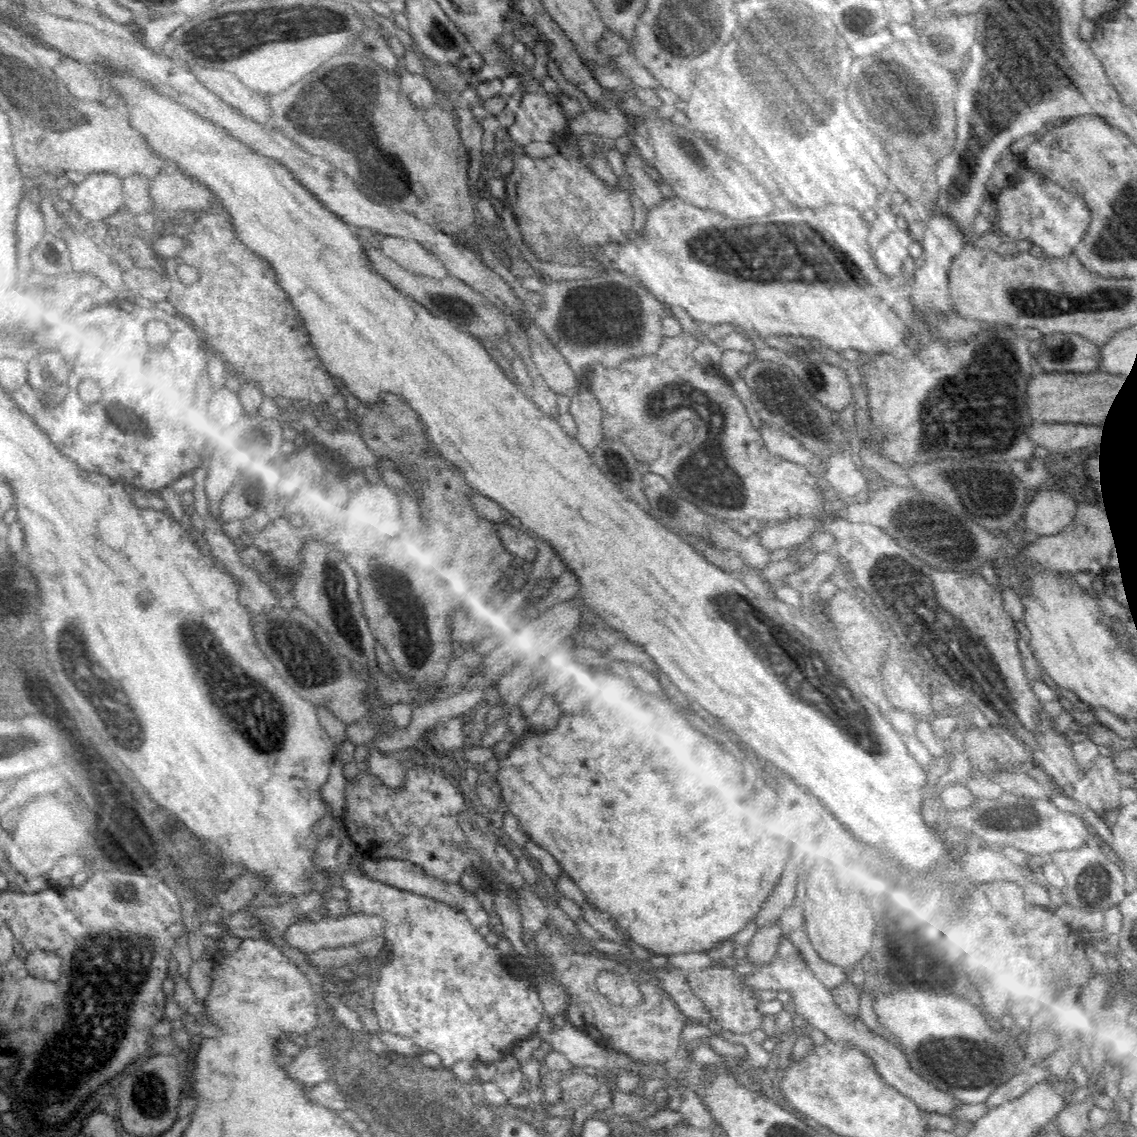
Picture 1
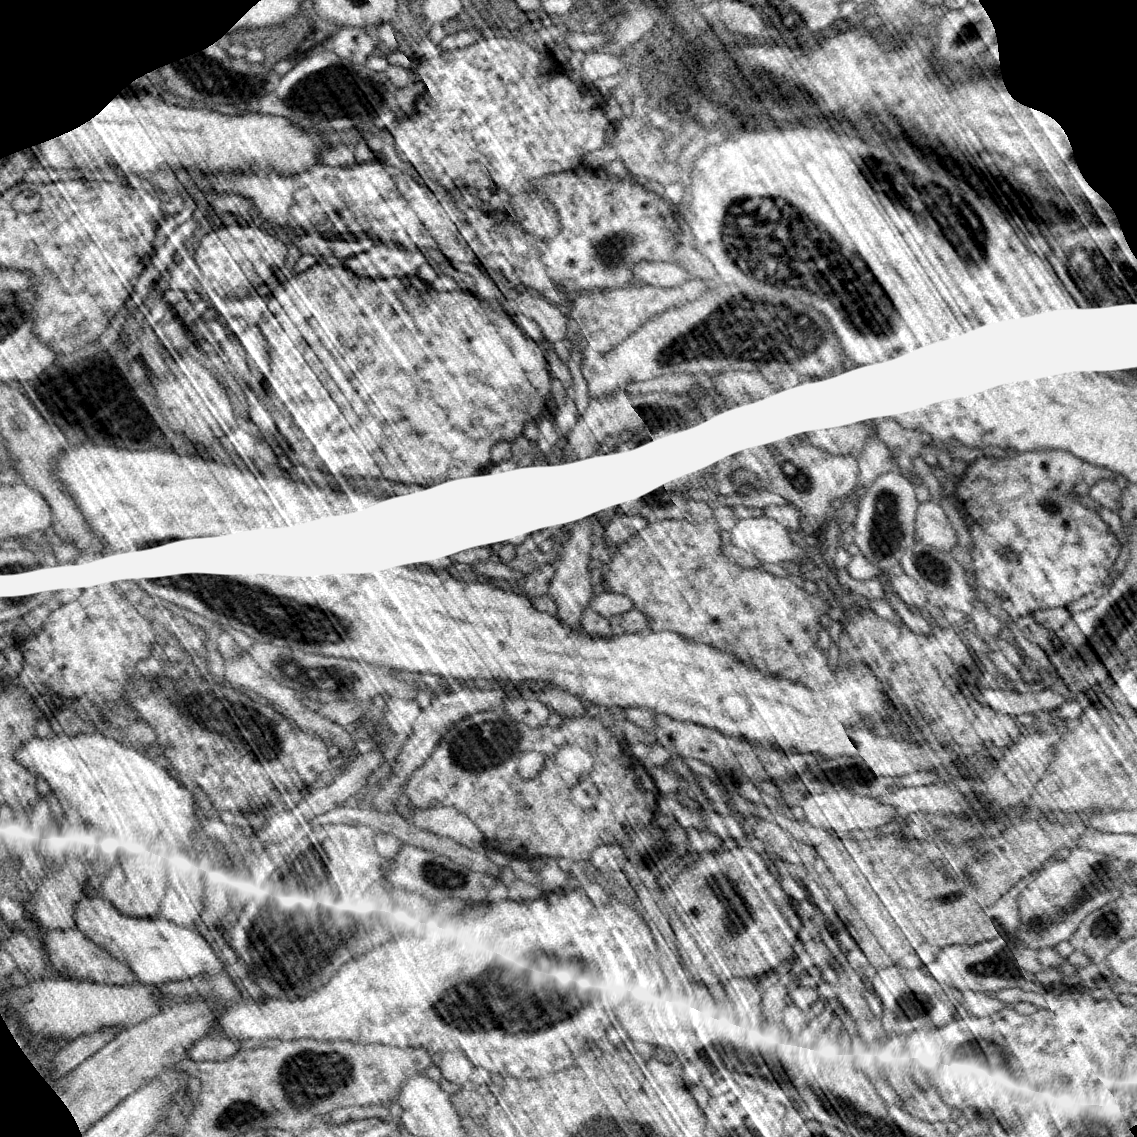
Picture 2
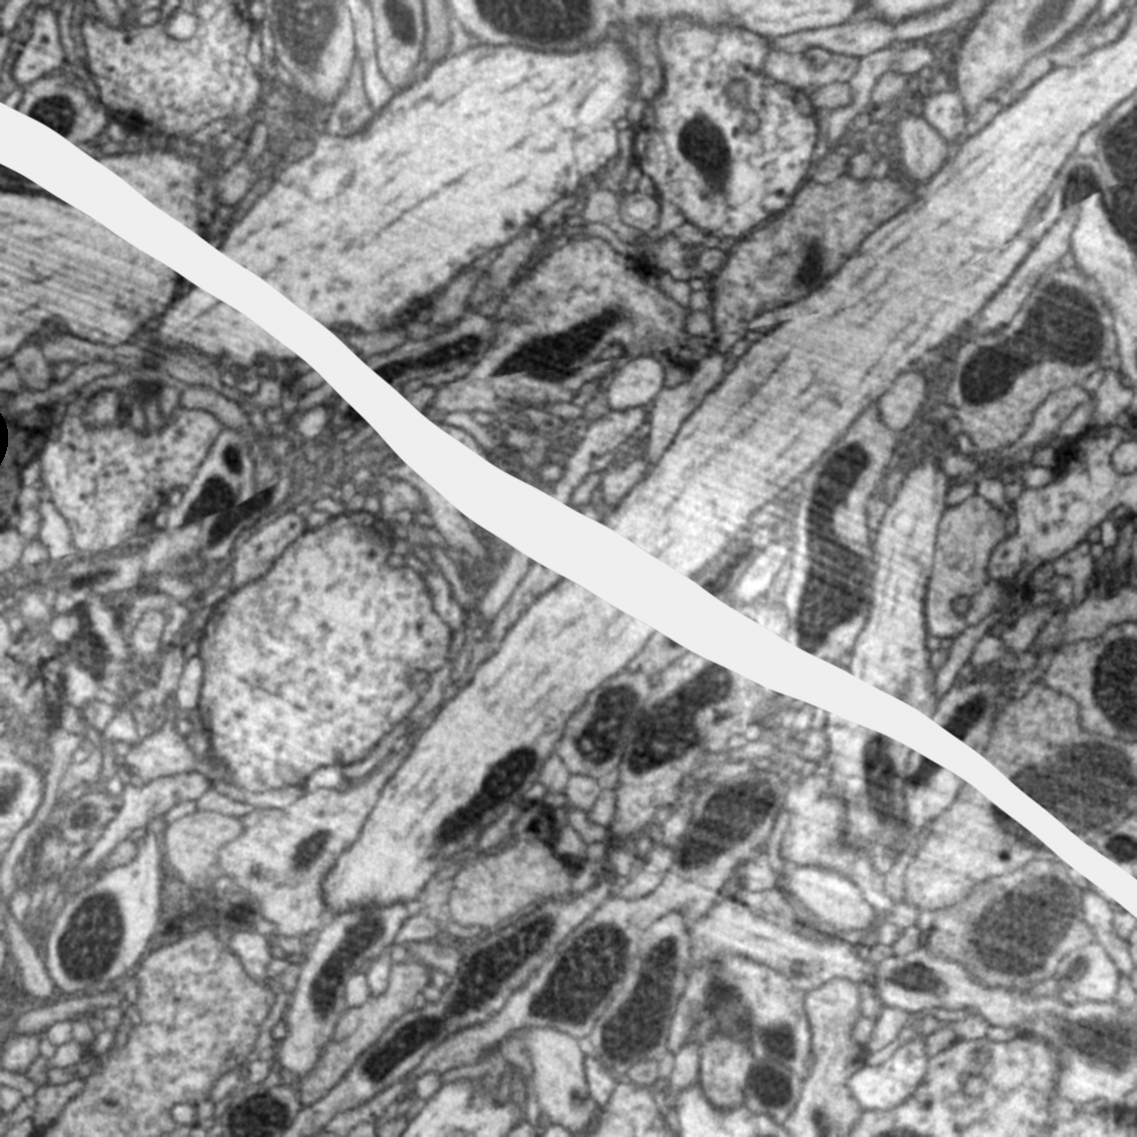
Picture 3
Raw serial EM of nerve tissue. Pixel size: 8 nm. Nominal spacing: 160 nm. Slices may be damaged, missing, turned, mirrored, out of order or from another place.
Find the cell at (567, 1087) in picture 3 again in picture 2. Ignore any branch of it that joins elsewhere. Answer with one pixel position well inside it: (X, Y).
(136, 887)

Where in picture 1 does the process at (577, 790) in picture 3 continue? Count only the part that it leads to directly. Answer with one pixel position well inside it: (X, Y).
(792, 533)

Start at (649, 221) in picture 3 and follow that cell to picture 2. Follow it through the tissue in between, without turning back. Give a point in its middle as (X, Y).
(931, 525)

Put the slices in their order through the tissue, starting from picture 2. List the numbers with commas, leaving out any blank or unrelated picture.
2, 1, 3

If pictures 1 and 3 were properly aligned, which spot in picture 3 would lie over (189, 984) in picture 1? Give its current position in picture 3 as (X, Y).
(156, 162)

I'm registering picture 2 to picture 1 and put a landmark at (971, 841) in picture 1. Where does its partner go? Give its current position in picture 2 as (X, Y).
(69, 517)

